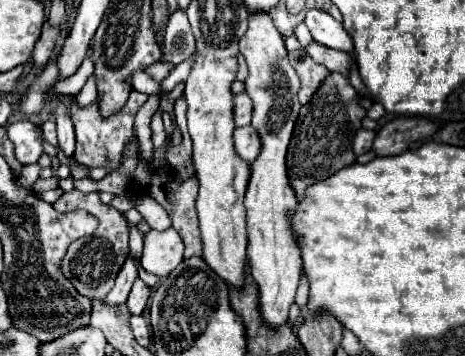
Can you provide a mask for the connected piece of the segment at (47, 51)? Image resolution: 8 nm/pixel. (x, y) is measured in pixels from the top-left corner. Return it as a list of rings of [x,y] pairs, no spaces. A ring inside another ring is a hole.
[[[43,24],[43,32],[35,44],[35,50],[33,50],[33,64],[35,66],[45,66],[47,60],[53,56],[53,50],[57,46],[57,38],[59,38],[59,26],[57,28],[51,28],[49,24]]]

